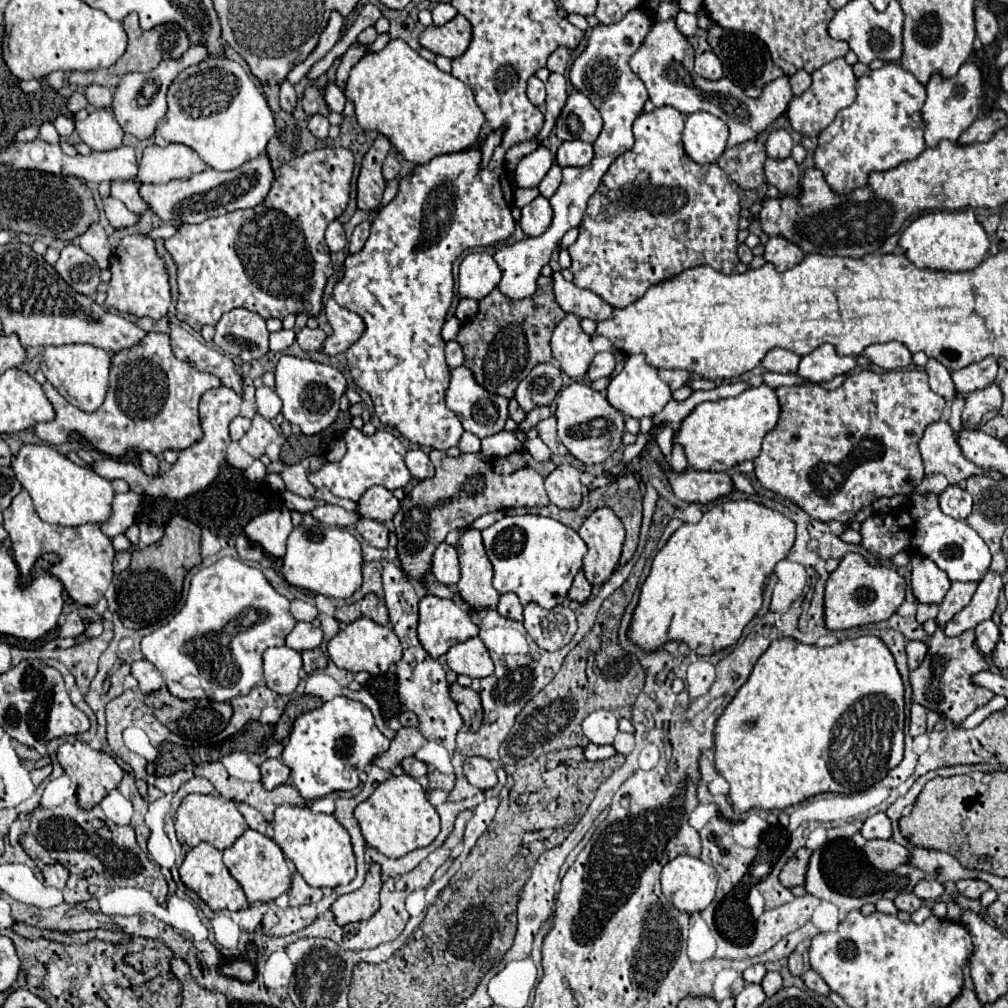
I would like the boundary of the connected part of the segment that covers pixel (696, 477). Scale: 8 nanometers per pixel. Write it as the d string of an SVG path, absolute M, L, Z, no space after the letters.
M668 472L674 494L684 502L708 504L734 490L732 478L726 472Z

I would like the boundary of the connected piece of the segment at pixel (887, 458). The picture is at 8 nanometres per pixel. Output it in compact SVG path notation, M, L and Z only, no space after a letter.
M862 370L848 376L836 390L824 390L820 384L778 386L776 396L782 408L780 420L776 428L764 436L762 450L754 458L754 474L766 490L796 502L820 522L846 522L876 498L910 494L924 478L918 442L926 426L940 420L946 404L942 396L930 390L928 374L924 370Z

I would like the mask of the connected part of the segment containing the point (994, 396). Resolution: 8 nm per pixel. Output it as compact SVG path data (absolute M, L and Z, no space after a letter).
M996 384L968 394L962 412L962 426L970 430L978 430L1000 412L1000 406L1002 406L1002 392Z

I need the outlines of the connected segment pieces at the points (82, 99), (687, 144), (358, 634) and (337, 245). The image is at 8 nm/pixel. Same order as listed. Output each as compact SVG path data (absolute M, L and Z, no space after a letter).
M74 92L72 96L70 96L70 100L68 100L68 110L70 112L78 112L78 110L84 110L88 106L88 100L86 100L86 96L84 94L80 94L80 92Z
M696 112L686 116L686 128L682 132L682 144L696 164L712 164L726 148L728 126L720 118L708 112Z
M356 618L354 622L346 624L330 642L328 642L328 656L338 668L350 670L350 672L370 672L370 674L384 674L390 664L400 660L400 640L396 634L392 634L392 628L388 626L376 626L368 618Z
M334 220L328 228L326 228L326 244L330 248L330 252L338 252L346 246L346 234L344 234L344 226Z

